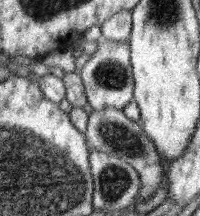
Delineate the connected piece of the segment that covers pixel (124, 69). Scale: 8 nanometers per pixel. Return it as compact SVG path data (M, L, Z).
M101 37L96 51L80 70L87 102L93 110L123 109L135 96L135 76L131 64L131 45Z

